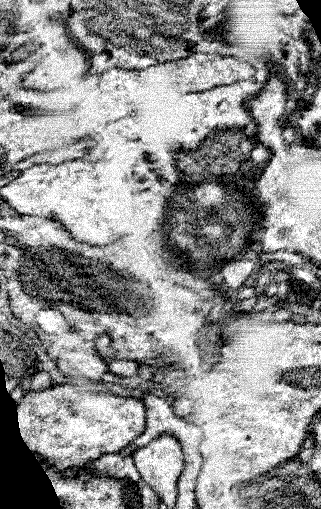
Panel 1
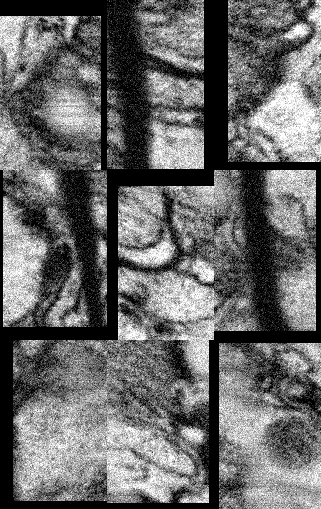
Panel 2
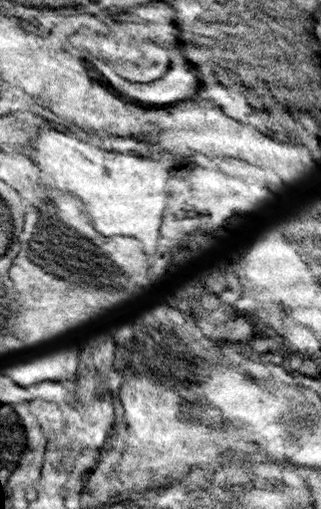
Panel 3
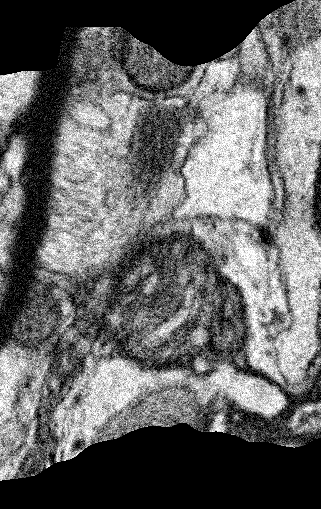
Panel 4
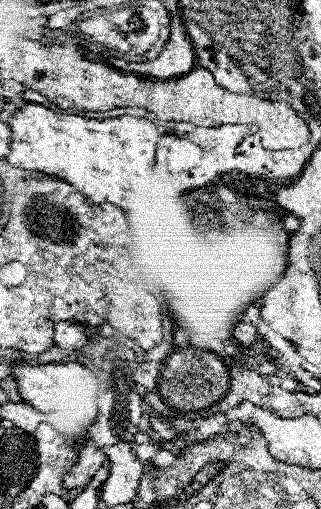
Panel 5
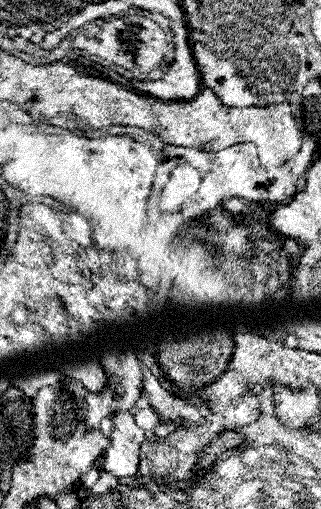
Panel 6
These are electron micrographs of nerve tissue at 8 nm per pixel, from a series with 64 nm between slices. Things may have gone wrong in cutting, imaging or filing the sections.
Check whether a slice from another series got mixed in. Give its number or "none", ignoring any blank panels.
none

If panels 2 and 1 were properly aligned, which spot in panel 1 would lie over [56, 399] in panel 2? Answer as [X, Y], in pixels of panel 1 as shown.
[222, 382]

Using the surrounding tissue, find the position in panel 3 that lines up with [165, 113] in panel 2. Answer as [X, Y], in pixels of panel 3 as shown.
[104, 138]

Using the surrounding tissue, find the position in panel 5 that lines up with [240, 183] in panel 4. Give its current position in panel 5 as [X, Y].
[121, 146]

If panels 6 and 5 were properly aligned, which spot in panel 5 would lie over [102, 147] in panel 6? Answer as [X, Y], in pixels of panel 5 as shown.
[107, 129]

